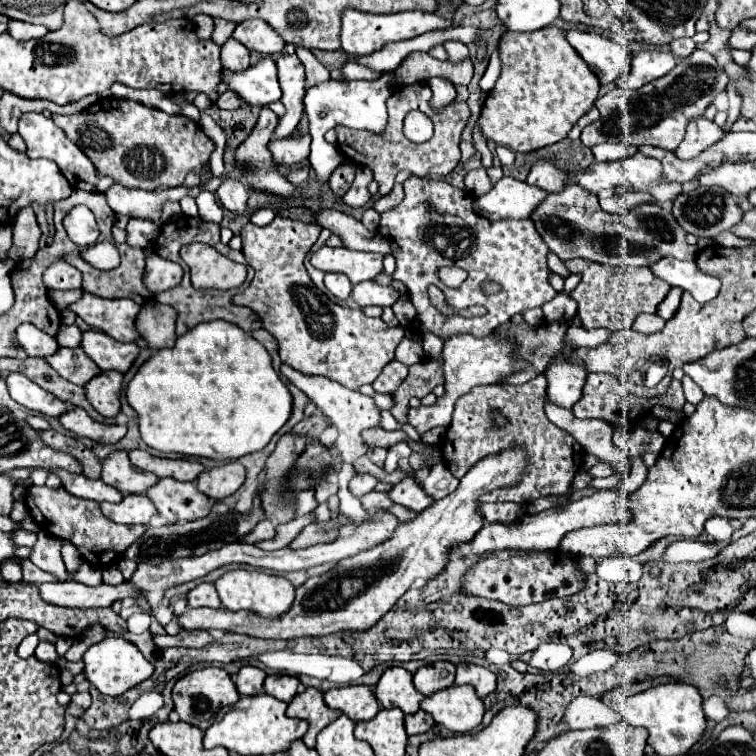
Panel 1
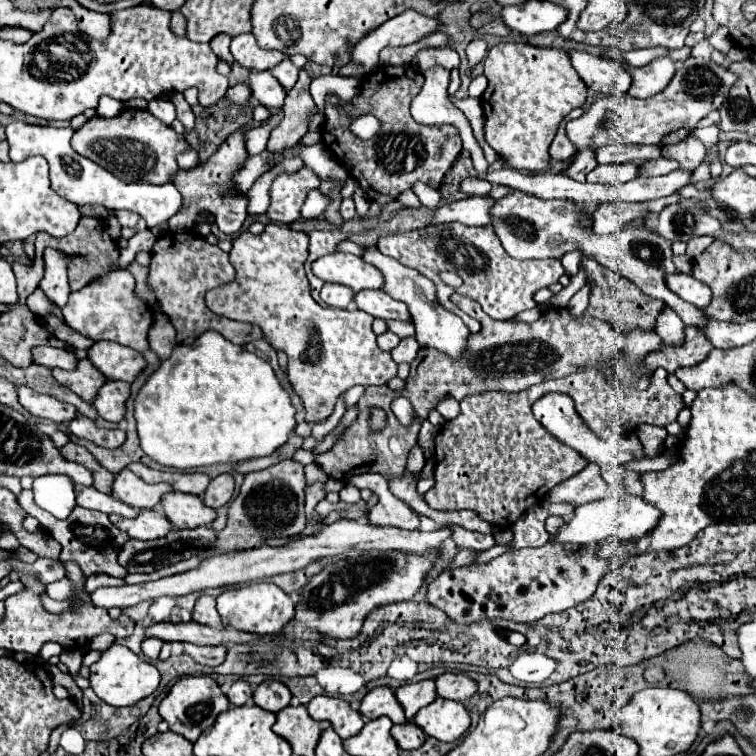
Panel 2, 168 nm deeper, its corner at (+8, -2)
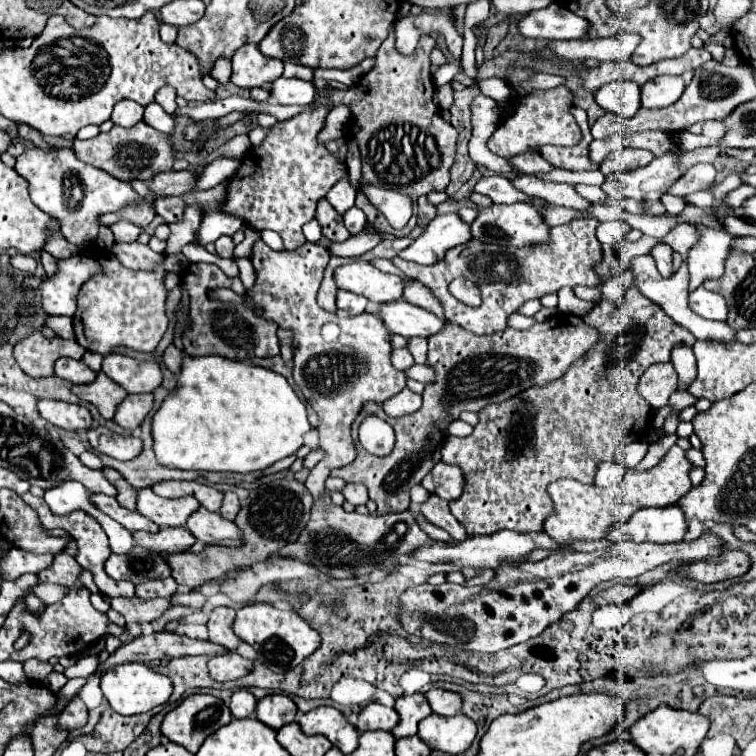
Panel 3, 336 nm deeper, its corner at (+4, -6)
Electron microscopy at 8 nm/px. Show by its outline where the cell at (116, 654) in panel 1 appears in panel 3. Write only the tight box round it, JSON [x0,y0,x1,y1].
[101,663,173,715]

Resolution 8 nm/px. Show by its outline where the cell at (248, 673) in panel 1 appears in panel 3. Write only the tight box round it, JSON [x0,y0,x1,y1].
[231,689,257,719]

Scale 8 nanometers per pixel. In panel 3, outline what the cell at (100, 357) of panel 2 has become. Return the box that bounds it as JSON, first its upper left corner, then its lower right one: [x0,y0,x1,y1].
[101,353,163,393]

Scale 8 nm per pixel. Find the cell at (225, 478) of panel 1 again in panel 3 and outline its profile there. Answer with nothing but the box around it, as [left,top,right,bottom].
[221,491,241,521]

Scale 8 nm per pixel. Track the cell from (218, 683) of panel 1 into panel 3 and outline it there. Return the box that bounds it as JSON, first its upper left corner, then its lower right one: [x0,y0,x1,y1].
[161,695,231,755]

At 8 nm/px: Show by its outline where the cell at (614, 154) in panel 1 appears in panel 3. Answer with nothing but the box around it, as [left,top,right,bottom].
[599,147,655,175]

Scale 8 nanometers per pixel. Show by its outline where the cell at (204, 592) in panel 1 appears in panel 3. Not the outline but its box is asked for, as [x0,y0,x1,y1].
[207,607,241,651]

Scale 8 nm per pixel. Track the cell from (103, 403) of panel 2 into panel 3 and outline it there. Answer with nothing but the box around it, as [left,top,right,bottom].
[115,393,153,429]

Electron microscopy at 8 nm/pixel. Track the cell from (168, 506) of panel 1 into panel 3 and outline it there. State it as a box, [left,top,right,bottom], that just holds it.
[185,509,243,545]

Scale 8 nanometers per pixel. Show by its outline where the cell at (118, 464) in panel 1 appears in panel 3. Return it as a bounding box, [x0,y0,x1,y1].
[137,489,199,527]

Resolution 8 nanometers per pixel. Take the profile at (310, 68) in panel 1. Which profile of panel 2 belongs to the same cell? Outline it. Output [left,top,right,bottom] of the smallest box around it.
[267,69,317,151]

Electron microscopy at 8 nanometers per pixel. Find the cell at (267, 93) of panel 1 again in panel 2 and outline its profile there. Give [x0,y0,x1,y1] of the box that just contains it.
[249,71,285,107]

